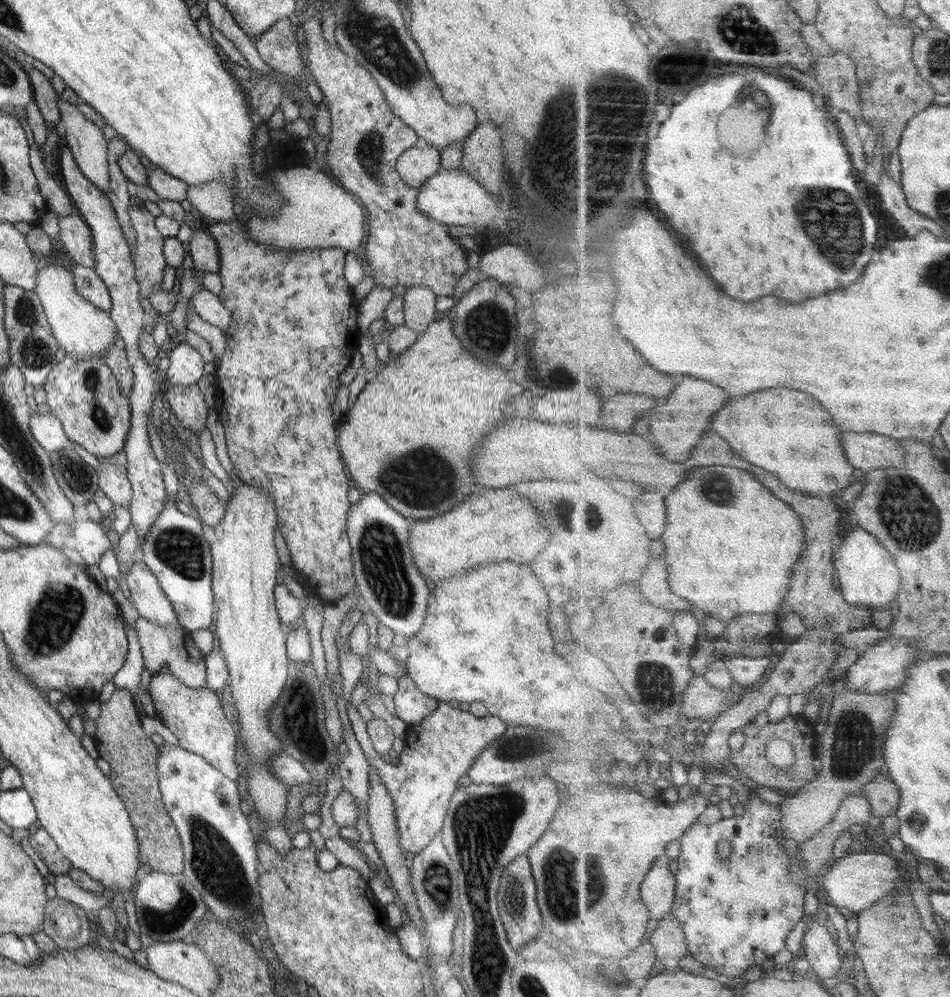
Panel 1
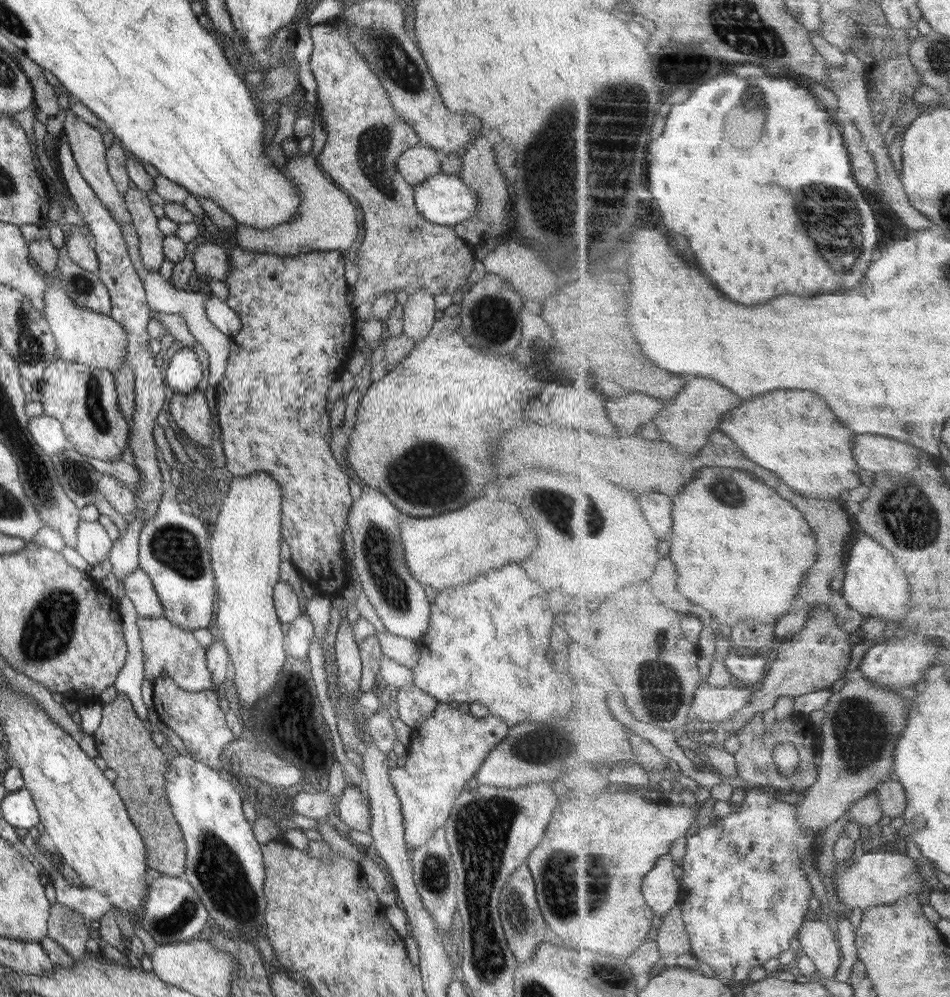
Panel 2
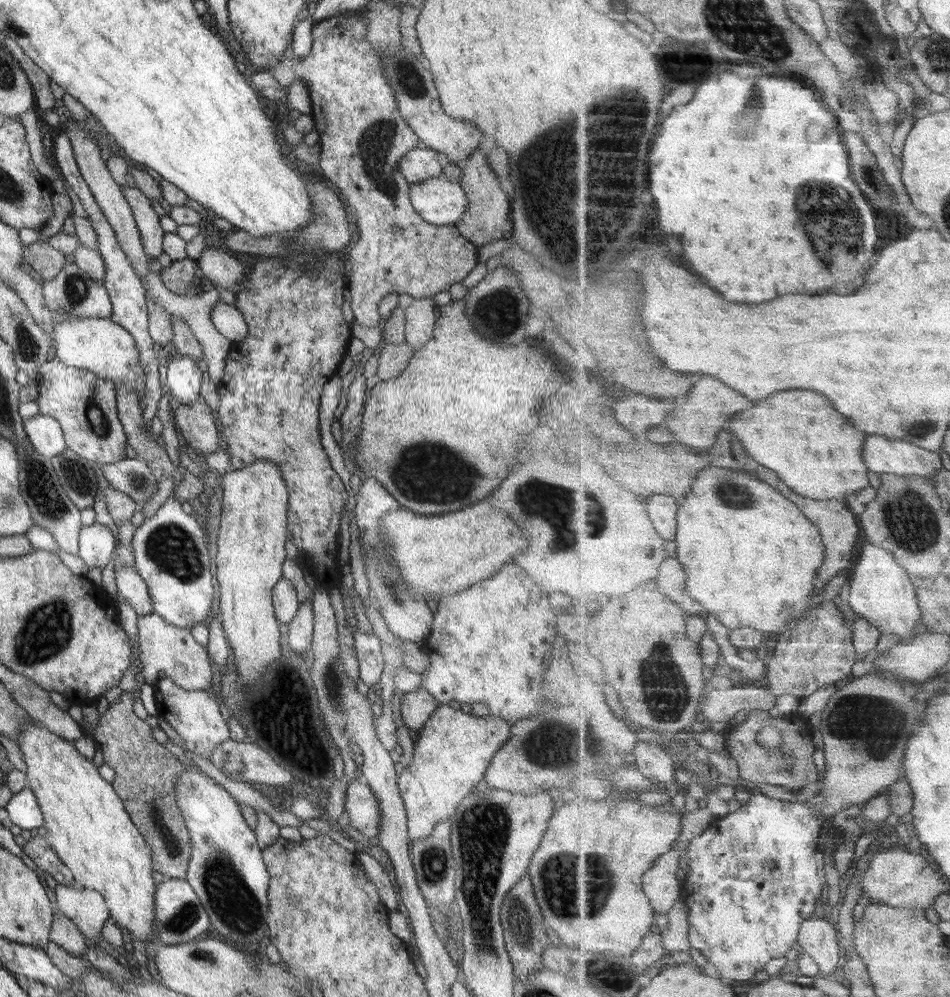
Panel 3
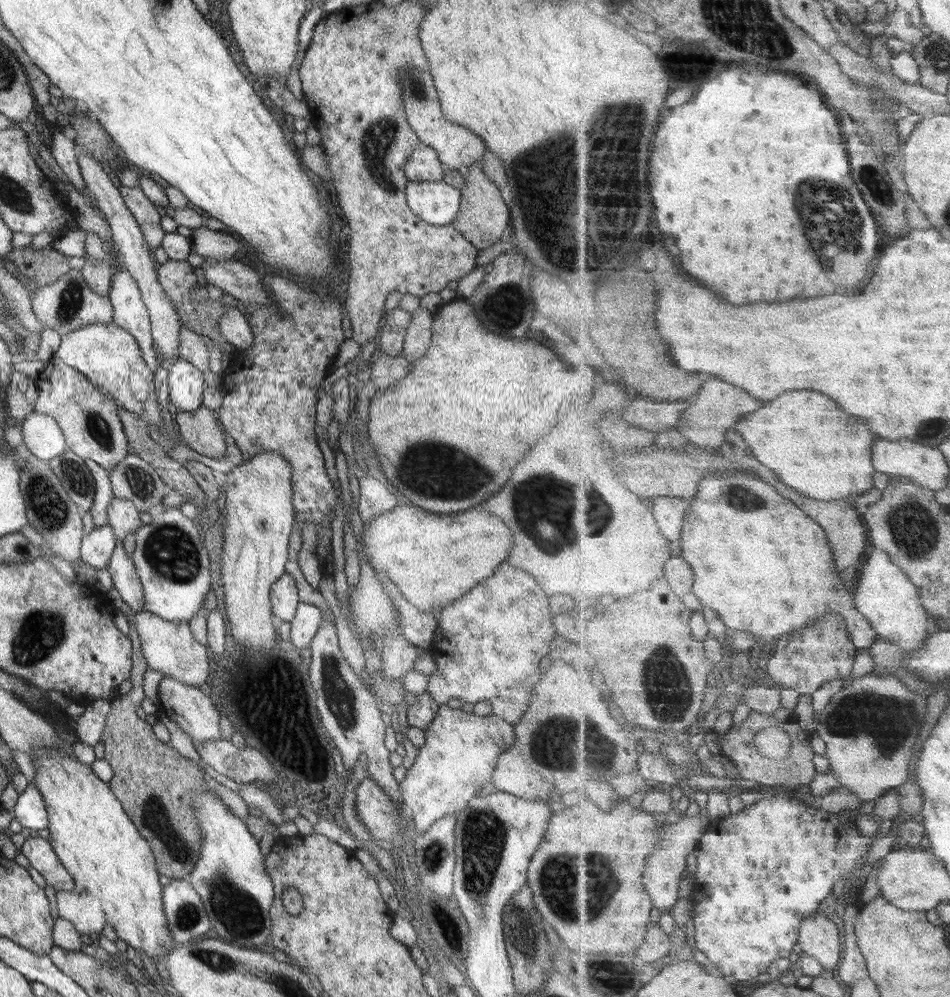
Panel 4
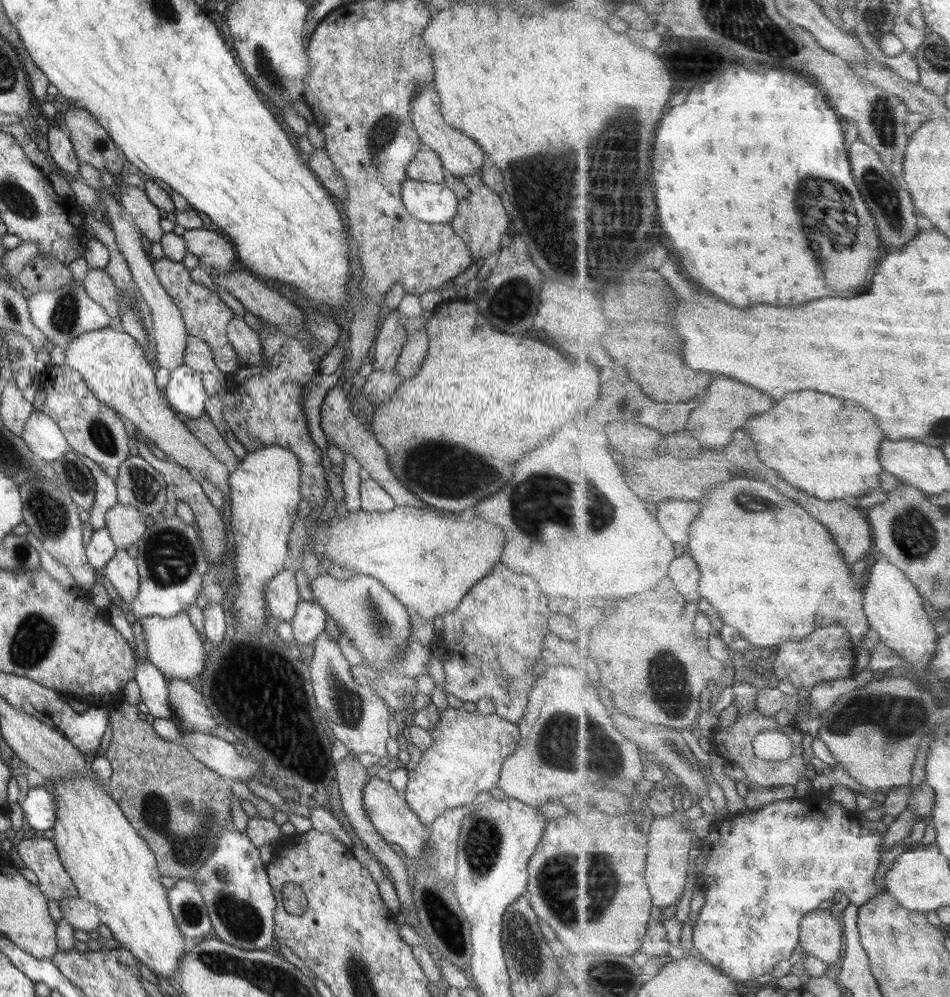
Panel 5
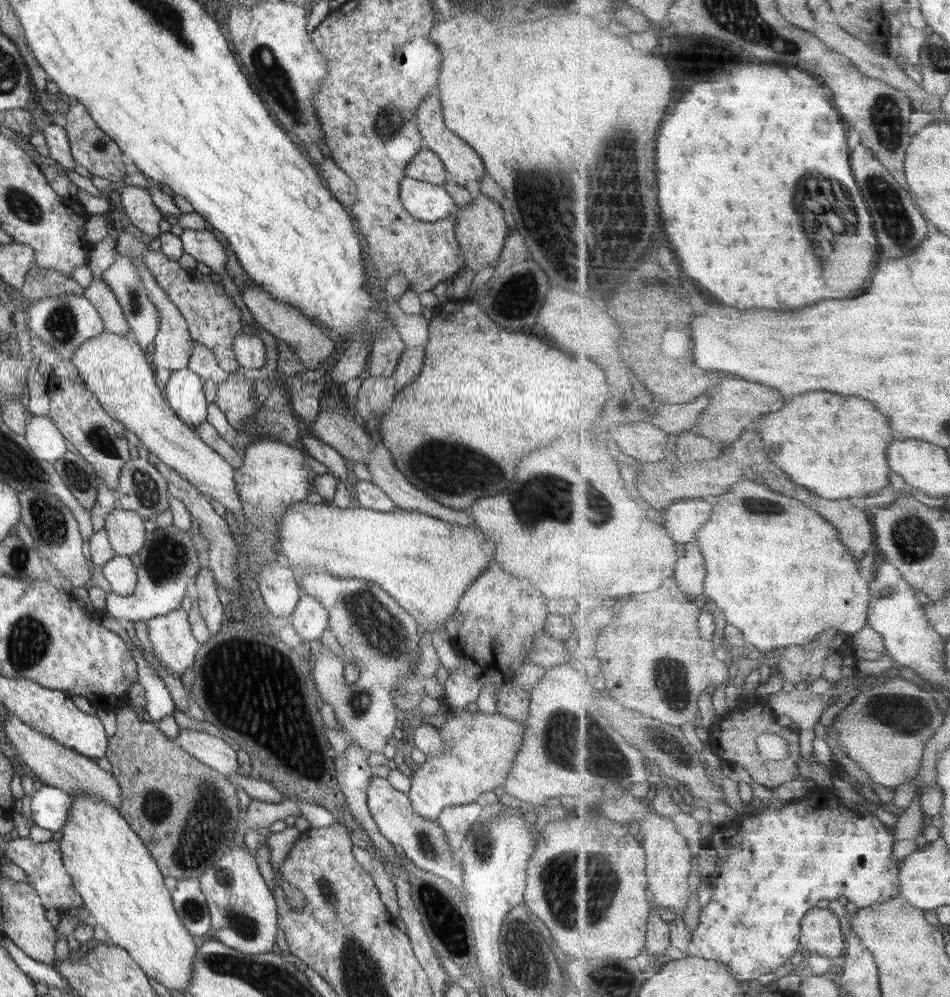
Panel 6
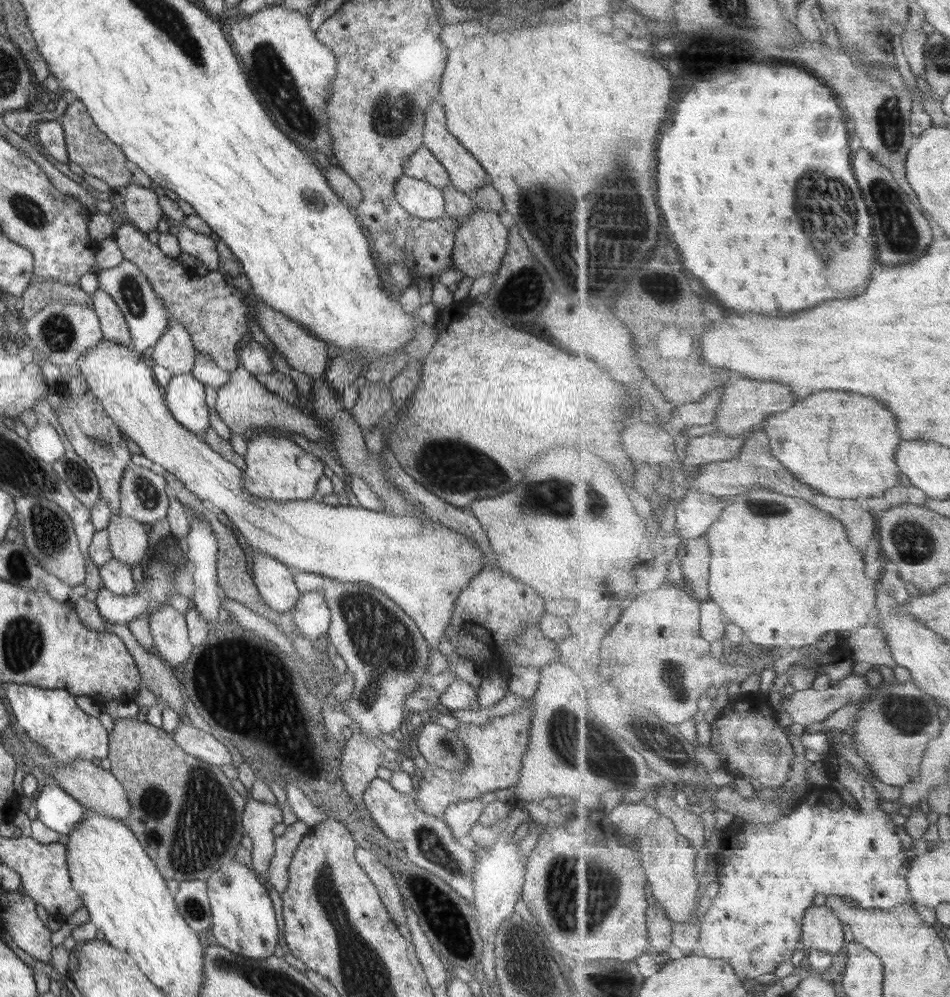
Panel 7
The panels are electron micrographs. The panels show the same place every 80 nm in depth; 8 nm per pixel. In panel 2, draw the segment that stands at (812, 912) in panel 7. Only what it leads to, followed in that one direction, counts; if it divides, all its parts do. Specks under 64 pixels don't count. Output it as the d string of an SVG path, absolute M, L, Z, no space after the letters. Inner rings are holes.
M815 918L805 921L798 932L801 947L799 952L809 955L818 968L818 974L831 979L841 966L841 951L836 936L825 922Z

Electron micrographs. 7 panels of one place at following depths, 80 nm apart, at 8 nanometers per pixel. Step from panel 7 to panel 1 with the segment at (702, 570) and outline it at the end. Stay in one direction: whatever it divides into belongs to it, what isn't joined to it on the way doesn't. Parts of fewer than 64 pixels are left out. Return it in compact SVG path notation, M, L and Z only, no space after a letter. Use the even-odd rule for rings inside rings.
M661 556L648 564L645 575L641 577L641 591L645 598L668 611L691 611L696 606L681 598L669 586L669 565Z

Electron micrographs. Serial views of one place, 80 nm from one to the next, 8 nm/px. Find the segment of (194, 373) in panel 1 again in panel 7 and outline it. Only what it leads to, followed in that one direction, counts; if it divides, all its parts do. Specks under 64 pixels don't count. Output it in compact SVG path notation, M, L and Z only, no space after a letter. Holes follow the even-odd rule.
M185 373L172 376L162 390L165 406L172 417L200 439L210 427L203 387L191 374Z

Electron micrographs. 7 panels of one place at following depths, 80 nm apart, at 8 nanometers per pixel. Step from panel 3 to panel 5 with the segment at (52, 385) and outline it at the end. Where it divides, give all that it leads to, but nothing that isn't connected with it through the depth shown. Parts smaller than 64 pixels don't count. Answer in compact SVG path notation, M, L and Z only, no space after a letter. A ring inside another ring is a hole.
M47 363L43 372L38 373L37 376L39 386L45 392L39 411L54 419L67 441L69 450L95 463L108 478L115 482L119 465L129 456L127 442L130 438L122 418L99 402L86 387L79 373L66 365L52 366Z

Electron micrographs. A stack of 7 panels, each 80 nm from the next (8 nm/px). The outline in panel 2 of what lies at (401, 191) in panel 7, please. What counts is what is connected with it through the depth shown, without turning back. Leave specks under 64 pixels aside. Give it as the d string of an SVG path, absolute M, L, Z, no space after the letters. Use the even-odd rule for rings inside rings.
M442 172L413 187L416 211L431 224L451 227L476 211L474 192L457 175Z

